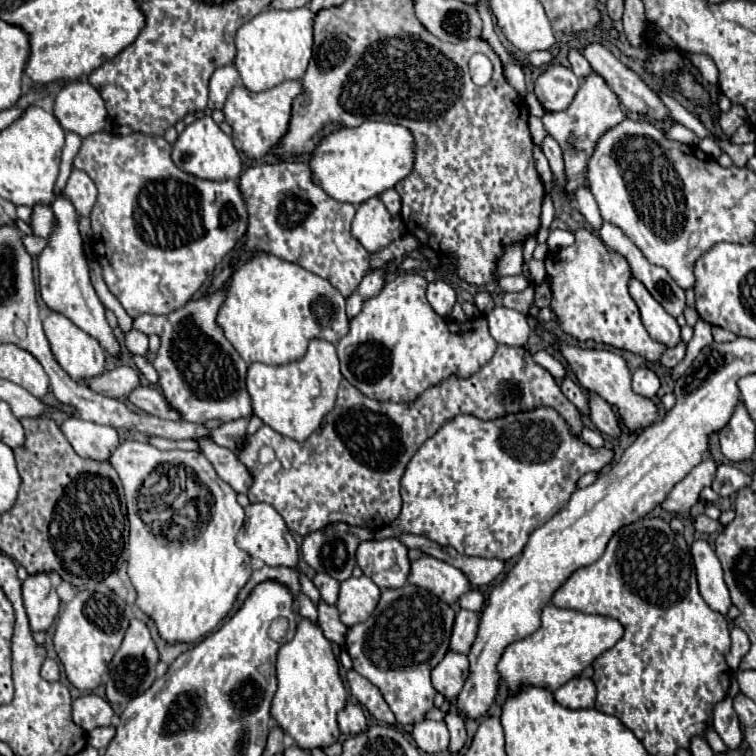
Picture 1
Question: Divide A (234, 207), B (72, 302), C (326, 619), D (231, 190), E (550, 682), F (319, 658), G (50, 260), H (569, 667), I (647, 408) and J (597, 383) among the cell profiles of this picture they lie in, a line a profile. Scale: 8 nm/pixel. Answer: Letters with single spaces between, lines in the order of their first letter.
A D
B G
C
E H
F
I J

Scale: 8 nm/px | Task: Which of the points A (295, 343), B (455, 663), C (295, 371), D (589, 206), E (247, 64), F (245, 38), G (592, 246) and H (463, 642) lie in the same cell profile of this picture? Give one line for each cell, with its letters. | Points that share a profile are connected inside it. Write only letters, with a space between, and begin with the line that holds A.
A
B
C
D
E F
G
H

